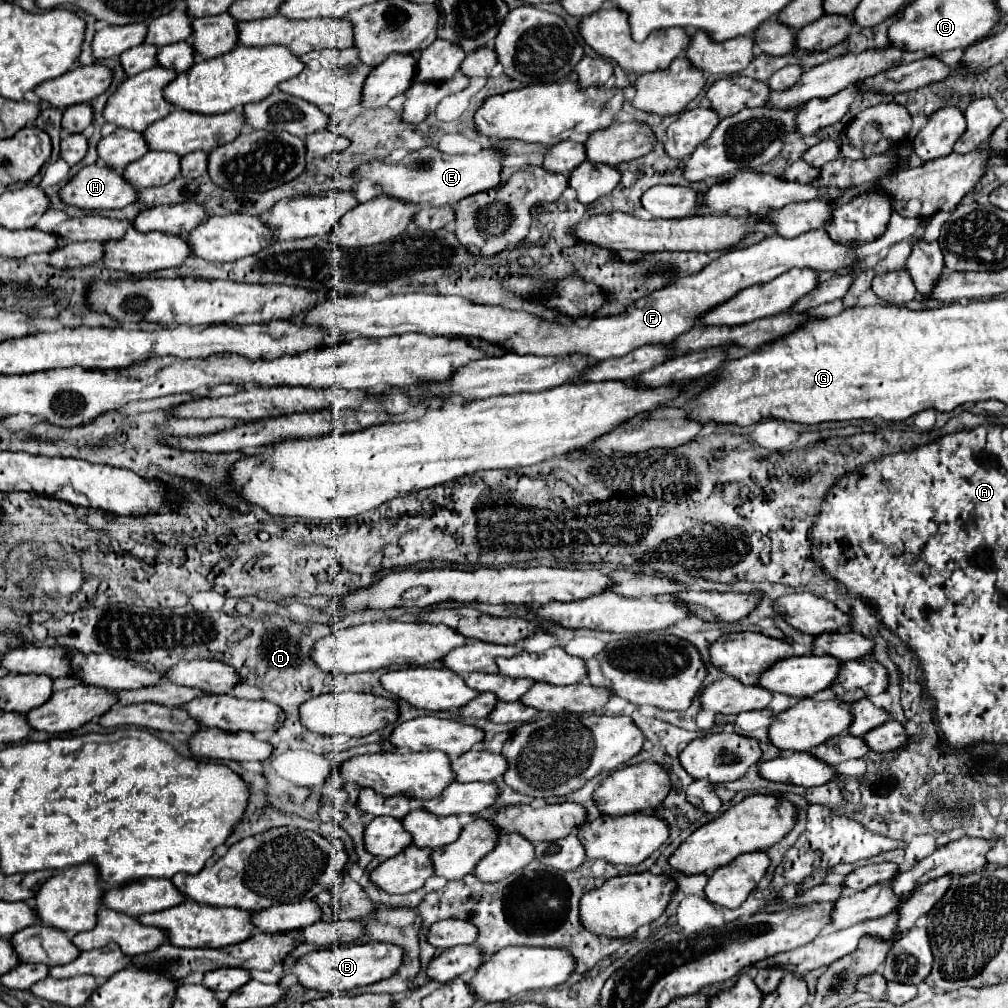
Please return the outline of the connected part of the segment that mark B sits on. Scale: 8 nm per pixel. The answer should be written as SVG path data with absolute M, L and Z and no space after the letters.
M366 943L366 945L340 945L332 949L310 951L296 959L294 967L288 963L282 965L284 975L294 975L300 985L314 991L328 991L334 995L342 995L346 991L354 991L358 987L376 983L380 979L390 977L402 965L404 951L390 943Z

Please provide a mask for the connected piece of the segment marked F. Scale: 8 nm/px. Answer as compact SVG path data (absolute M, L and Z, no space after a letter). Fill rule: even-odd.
M814 229L794 239L772 235L746 249L732 249L730 253L714 259L700 273L690 277L678 277L674 283L632 303L626 313L614 317L598 317L588 327L578 327L578 325L564 327L558 323L538 319L524 311L510 311L492 305L474 305L462 297L428 295L428 293L388 295L380 301L372 301L368 295L328 299L322 305L306 311L300 317L300 321L318 323L326 327L326 331L338 329L346 337L358 337L358 335L390 337L402 333L480 335L484 339L494 339L494 343L506 343L506 347L510 347L510 351L514 353L532 353L532 355L584 353L590 355L590 359L602 361L608 357L622 357L646 343L660 343L660 341L672 343L674 339L678 339L678 335L690 331L690 327L696 325L698 315L702 315L706 307L724 303L738 291L756 283L772 281L774 277L794 267L798 269L808 267L814 271L836 271L840 267L852 265L854 261L856 261L854 249L842 247L832 239L826 239L824 229ZM536 323L544 323L544 325L536 325Z

